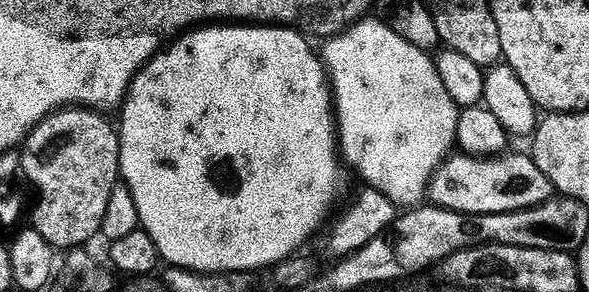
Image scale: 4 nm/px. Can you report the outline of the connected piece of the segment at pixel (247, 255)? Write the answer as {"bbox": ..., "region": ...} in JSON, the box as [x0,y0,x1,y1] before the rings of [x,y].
{"bbox":[119,24,339,274],"region":[[[205,24],[200,28],[190,29],[188,32],[182,33],[176,40],[170,41],[150,62],[146,64],[133,77],[133,82],[129,86],[129,93],[125,95],[123,109],[121,114],[121,122],[119,121],[119,133],[121,136],[121,178],[124,185],[129,187],[129,191],[133,194],[133,199],[137,205],[137,211],[141,217],[141,226],[151,236],[151,240],[155,240],[155,244],[159,248],[162,259],[169,266],[178,266],[179,268],[187,268],[195,272],[207,272],[214,274],[215,272],[258,272],[266,266],[272,268],[285,258],[294,257],[298,253],[297,250],[305,241],[312,239],[318,233],[317,228],[321,221],[329,212],[329,208],[333,204],[333,197],[337,194],[337,158],[339,162],[339,130],[335,125],[335,98],[331,93],[331,82],[327,77],[327,67],[315,51],[309,47],[310,39],[306,37],[302,31],[296,28],[290,28],[284,24]]]}

